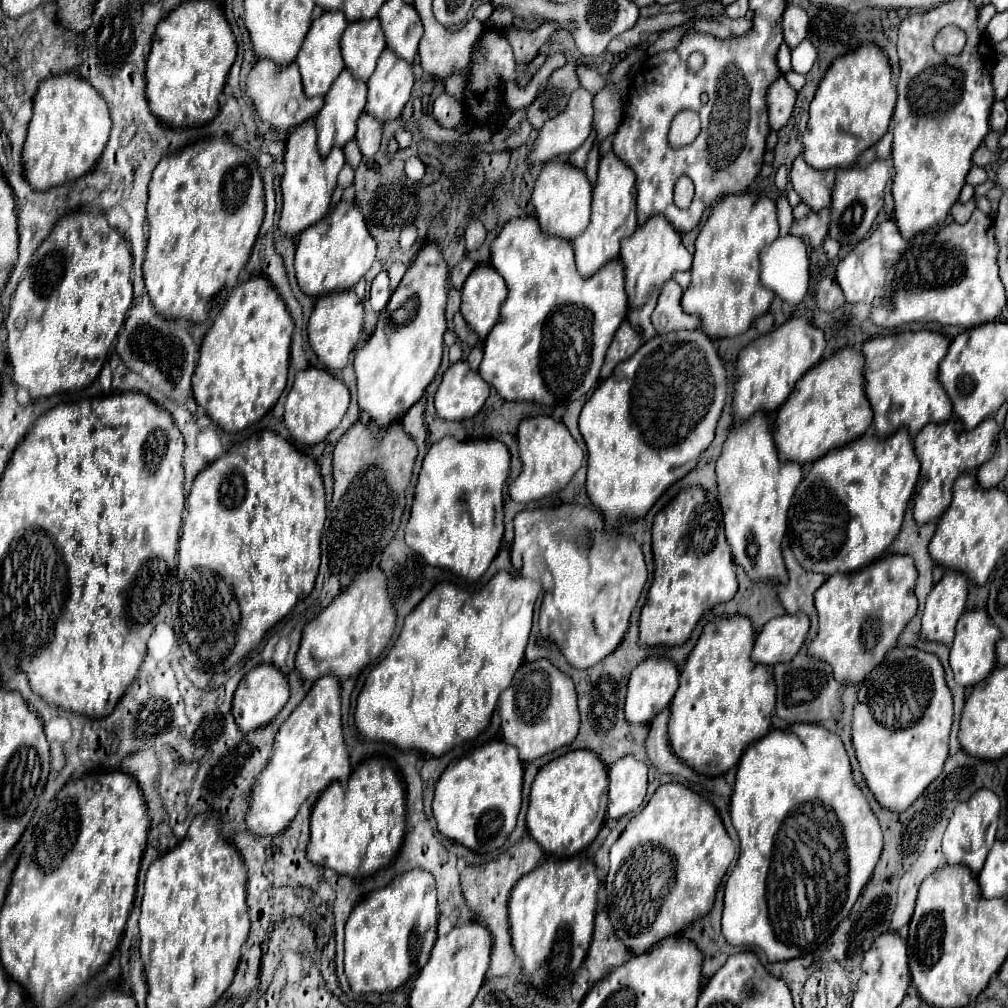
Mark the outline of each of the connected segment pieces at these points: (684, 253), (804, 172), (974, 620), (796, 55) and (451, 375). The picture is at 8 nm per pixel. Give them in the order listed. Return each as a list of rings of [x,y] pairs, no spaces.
[[[651,217],[645,225],[639,225],[637,231],[621,241],[621,255],[625,267],[625,289],[629,297],[629,309],[639,309],[649,301],[655,289],[661,289],[675,271],[691,269],[693,255],[683,247],[681,235],[665,221],[665,217]]]
[[[797,155],[791,167],[791,185],[813,211],[821,211],[831,205],[831,189],[835,183],[835,171],[817,171],[807,165],[803,155]]]
[[[973,609],[961,615],[957,623],[955,641],[951,645],[951,657],[949,665],[955,675],[955,683],[961,687],[977,685],[977,681],[983,681],[995,667],[995,643],[1001,637],[999,629],[989,621],[989,615],[985,609]]]
[[[805,39],[801,45],[797,45],[797,47],[791,51],[791,55],[793,55],[793,69],[795,69],[797,73],[809,73],[811,67],[813,67],[813,63],[815,63],[817,51],[815,51],[815,47],[811,45],[811,41]]]
[[[467,361],[453,363],[435,395],[435,409],[441,419],[463,421],[479,413],[489,397],[489,385],[471,371]]]

